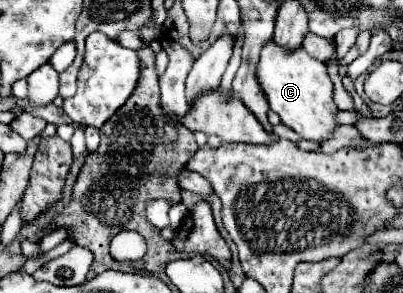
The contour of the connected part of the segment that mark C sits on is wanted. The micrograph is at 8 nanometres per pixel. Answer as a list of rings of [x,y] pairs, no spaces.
[[[270,39],[262,47],[260,61],[256,65],[256,79],[268,99],[270,109],[280,115],[286,127],[294,129],[304,139],[320,143],[336,127],[334,115],[338,113],[338,107],[332,101],[332,81],[328,77],[326,63],[310,57],[304,47],[288,51]]]

